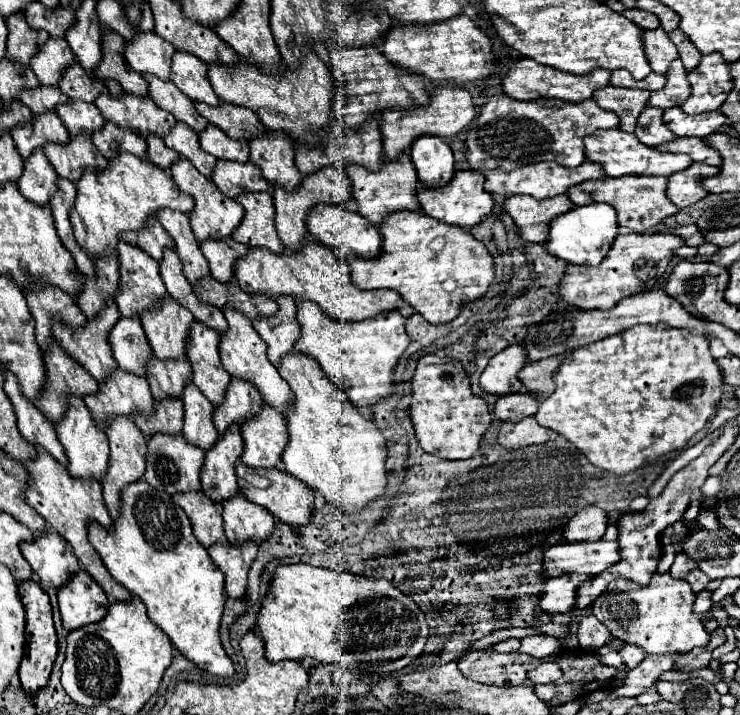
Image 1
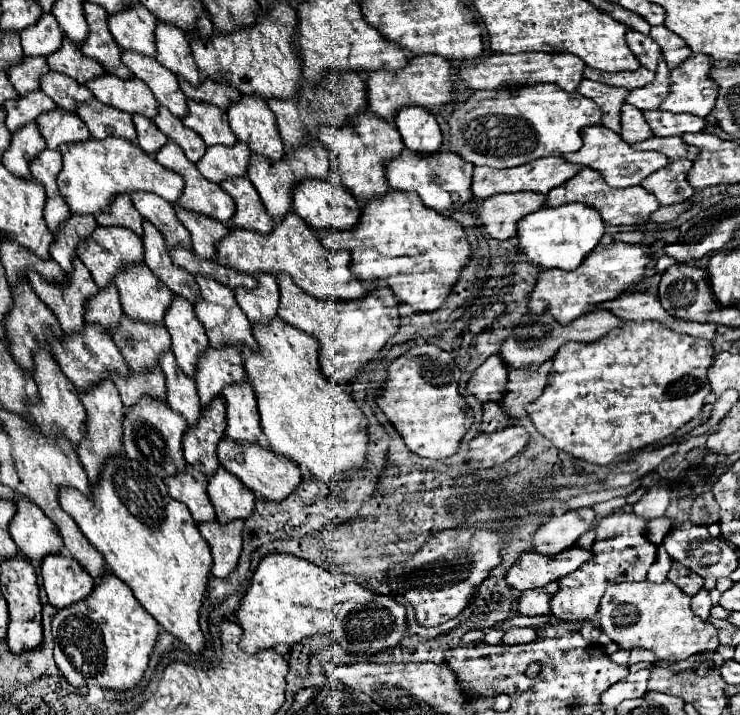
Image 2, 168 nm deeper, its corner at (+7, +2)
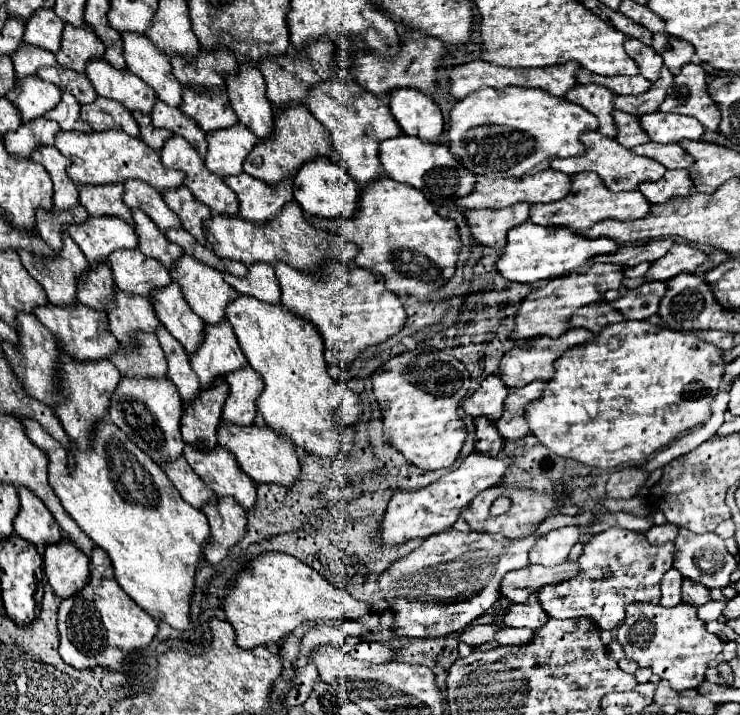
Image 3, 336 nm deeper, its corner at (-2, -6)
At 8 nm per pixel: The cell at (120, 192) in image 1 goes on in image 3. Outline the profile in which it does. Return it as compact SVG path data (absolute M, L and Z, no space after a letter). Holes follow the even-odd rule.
M60 131L54 139L54 145L64 153L72 165L68 169L68 175L74 183L90 183L90 185L102 185L102 183L124 183L126 179L142 179L150 183L160 193L166 189L180 187L184 181L182 171L166 169L160 163L158 151L150 149L142 139L130 137L124 131Z

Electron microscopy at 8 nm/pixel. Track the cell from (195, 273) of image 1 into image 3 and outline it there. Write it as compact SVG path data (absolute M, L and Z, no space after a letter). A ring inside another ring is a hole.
M124 181L122 199L128 207L140 207L144 213L148 213L150 219L162 231L166 231L170 227L180 227L178 217L174 217L170 207L162 201L162 195L144 181Z

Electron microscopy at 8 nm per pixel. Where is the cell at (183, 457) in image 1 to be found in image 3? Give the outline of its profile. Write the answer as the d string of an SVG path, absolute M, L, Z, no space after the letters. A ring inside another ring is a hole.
M120 377L120 383L116 391L110 397L110 407L108 407L108 419L118 425L126 435L142 449L146 451L158 465L164 465L168 461L174 461L182 455L184 441L180 435L180 417L182 417L182 399L178 397L178 389L174 389L174 383L168 377Z

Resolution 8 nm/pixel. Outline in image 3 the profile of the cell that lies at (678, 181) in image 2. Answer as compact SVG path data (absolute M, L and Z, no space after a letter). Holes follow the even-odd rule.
M668 171L658 181L644 181L638 191L650 203L666 203L672 197L686 197L686 193L692 193L692 181L688 171Z

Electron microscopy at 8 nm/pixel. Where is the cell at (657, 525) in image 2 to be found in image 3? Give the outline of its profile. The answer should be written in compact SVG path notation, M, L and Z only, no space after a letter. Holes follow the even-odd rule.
M672 523L654 525L654 527L650 527L644 535L646 535L646 539L648 539L652 545L662 545L662 543L668 543L668 541L674 541L674 539L676 539L678 527L672 525Z

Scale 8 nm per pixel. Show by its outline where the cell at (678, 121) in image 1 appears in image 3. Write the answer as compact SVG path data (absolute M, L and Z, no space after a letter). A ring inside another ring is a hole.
M650 113L638 117L642 129L654 143L678 143L680 139L702 139L704 127L694 117Z

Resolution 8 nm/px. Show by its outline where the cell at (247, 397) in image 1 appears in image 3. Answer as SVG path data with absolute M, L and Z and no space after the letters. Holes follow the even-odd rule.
M222 319L216 325L204 325L204 339L190 355L190 365L200 377L200 385L212 385L214 377L224 377L246 365L246 357L238 345L232 325Z

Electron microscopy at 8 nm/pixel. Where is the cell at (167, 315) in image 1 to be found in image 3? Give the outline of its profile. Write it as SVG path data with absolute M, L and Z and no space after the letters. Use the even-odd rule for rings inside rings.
M118 249L108 257L114 283L128 293L150 299L150 291L172 283L170 273L156 259L146 257L140 249Z

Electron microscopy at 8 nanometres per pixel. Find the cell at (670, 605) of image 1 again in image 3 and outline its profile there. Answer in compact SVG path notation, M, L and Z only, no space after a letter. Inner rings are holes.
M652 603L628 605L626 621L618 625L616 639L624 647L628 659L636 661L640 667L652 667L652 673L668 681L674 691L698 689L704 681L708 663L724 649L724 641L706 631L704 621L700 621L696 615L696 607L686 603L680 603L672 609Z

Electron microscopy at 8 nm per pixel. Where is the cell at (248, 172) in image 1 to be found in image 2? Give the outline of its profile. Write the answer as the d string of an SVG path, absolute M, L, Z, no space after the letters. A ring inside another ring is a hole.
M237 143L233 149L225 145L207 147L203 159L197 163L199 173L211 183L221 183L235 177L247 177L251 151L245 143Z

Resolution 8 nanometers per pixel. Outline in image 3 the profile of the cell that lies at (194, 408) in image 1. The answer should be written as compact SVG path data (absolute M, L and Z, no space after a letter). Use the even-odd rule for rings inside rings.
M164 327L156 331L156 337L168 361L168 377L176 385L180 397L186 403L190 403L198 395L200 387L198 387L198 375L194 373L194 369L190 369L190 361L184 347L174 337L170 337L170 333Z

